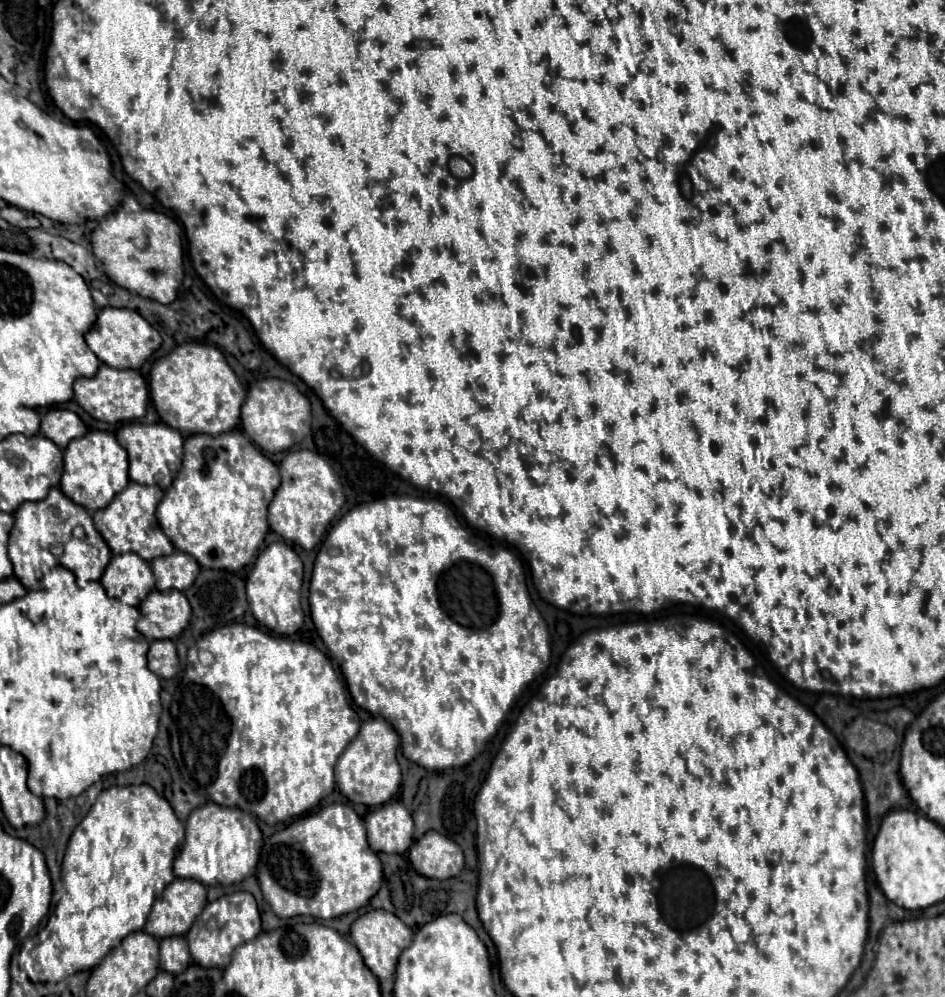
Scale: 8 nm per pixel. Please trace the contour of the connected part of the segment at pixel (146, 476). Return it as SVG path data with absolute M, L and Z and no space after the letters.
M131 422L117 430L119 444L129 454L129 478L137 484L157 484L159 488L167 490L175 476L181 470L181 458L183 458L183 436L169 428L167 424L141 424Z

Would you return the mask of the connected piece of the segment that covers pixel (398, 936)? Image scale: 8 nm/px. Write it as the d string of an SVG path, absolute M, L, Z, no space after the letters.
M371 910L365 916L357 918L351 926L351 942L357 946L357 950L361 952L361 958L365 962L365 966L379 978L385 980L389 976L395 974L395 966L397 960L401 956L401 952L411 944L413 940L413 930L409 926L405 926L395 914L385 912L385 910Z

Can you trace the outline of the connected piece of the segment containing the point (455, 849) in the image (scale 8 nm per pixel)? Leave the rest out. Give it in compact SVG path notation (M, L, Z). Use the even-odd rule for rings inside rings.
M429 830L413 844L413 848L409 848L409 862L413 864L415 872L421 872L421 876L435 880L459 876L465 866L463 850L459 848L459 844L435 830Z

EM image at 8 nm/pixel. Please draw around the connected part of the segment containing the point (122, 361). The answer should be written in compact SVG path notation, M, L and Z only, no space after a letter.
M103 308L99 310L95 326L87 332L85 336L87 346L91 352L107 366L117 368L117 370L139 370L143 362L159 350L161 346L161 336L159 332L137 312L127 310L127 308Z

